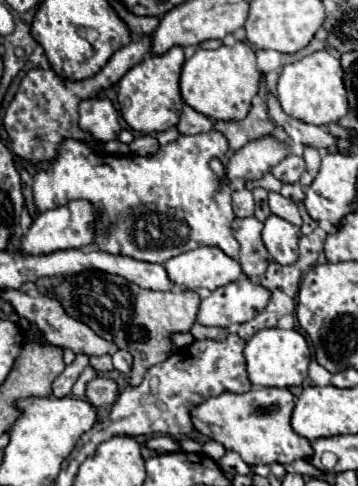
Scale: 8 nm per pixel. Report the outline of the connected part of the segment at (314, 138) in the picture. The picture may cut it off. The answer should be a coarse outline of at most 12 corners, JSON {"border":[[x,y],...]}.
{"border":[[265,93],[269,117],[295,141],[337,151],[325,127],[283,113],[279,99]]}

